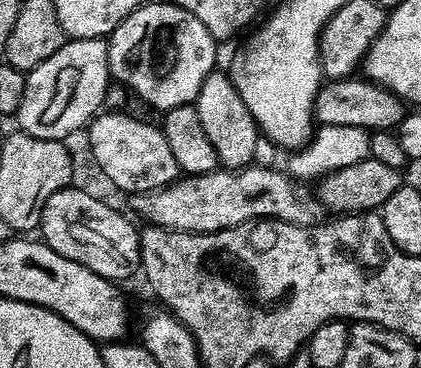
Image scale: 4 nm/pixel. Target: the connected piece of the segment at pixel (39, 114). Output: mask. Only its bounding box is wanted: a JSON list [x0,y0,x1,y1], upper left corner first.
[18,38,110,140]

